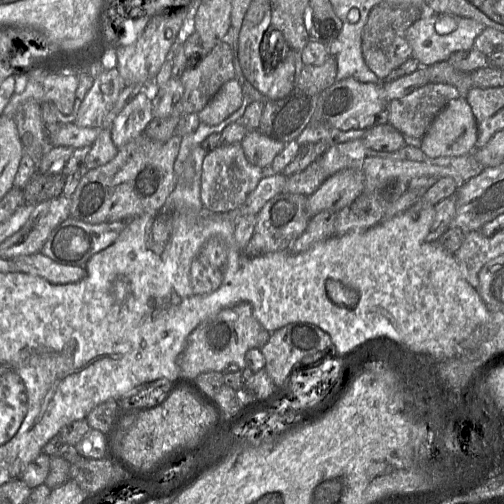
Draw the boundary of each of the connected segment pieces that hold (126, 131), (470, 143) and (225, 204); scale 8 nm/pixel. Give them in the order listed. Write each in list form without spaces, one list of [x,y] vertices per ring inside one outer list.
[[[138,93],[117,115],[111,125],[111,136],[117,148],[143,134],[152,121],[152,102],[145,93]]]
[[[466,98],[449,101],[422,138],[420,150],[429,158],[457,157],[476,150],[478,128]]]
[[[240,143],[222,144],[209,152],[202,164],[201,202],[215,213],[227,213],[244,203],[265,174],[265,170],[252,165],[243,152]]]

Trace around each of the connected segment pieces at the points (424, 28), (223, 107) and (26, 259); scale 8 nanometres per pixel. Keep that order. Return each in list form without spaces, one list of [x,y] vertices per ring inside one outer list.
[[[437,13],[414,22],[406,31],[406,39],[412,48],[412,57],[417,59],[421,66],[430,66],[448,60],[450,55],[454,52],[473,48],[475,39],[485,28],[486,26],[484,24],[471,18],[461,17],[454,14]]]
[[[232,79],[221,86],[209,103],[198,113],[199,122],[215,126],[237,111],[243,98],[241,84]]]
[[[40,252],[9,260],[12,260],[16,271],[39,276],[53,284],[76,283],[87,276],[84,267],[57,263]]]

